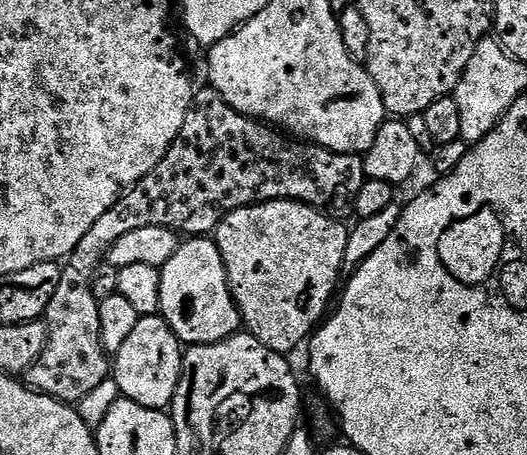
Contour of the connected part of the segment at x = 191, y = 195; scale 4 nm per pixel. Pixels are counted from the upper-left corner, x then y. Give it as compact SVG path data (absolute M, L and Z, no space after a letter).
M210 87L203 88L197 88L193 92L190 111L186 115L186 123L182 123L182 131L178 135L178 139L174 139L170 151L166 151L162 163L158 163L158 167L154 167L154 171L150 171L150 175L146 175L133 189L124 193L122 199L118 199L118 203L114 203L114 207L110 207L110 211L106 211L106 215L100 216L98 223L94 223L94 227L90 227L90 231L86 231L86 236L82 238L82 243L78 243L78 247L74 247L74 251L63 262L60 278L58 279L58 288L55 289L53 297L50 298L50 307L46 307L42 318L44 326L48 328L46 347L42 351L38 363L34 363L34 367L30 367L27 371L26 384L28 388L36 390L37 393L50 395L54 399L65 403L78 403L82 399L86 399L86 395L90 395L90 391L94 391L94 387L98 387L98 383L109 380L110 354L102 347L102 323L98 319L100 302L94 299L92 280L94 279L94 271L98 271L98 267L105 264L110 247L114 247L114 243L118 243L118 239L122 239L122 235L130 235L130 231L139 231L142 227L166 227L167 229L173 229L178 235L212 235L215 234L216 228L220 226L222 219L228 213L238 211L247 205L261 205L263 201L300 201L303 205L312 205L315 209L325 210L332 215L344 215L340 213L351 214L353 212L352 204L354 199L358 199L358 191L366 180L364 176L364 159L361 154L335 153L321 145L313 145L303 139L285 135L283 132L277 131L273 126L256 120L255 117L247 117L238 111L234 111L234 107L230 107L226 103L226 99L222 99L222 95L218 95Z

